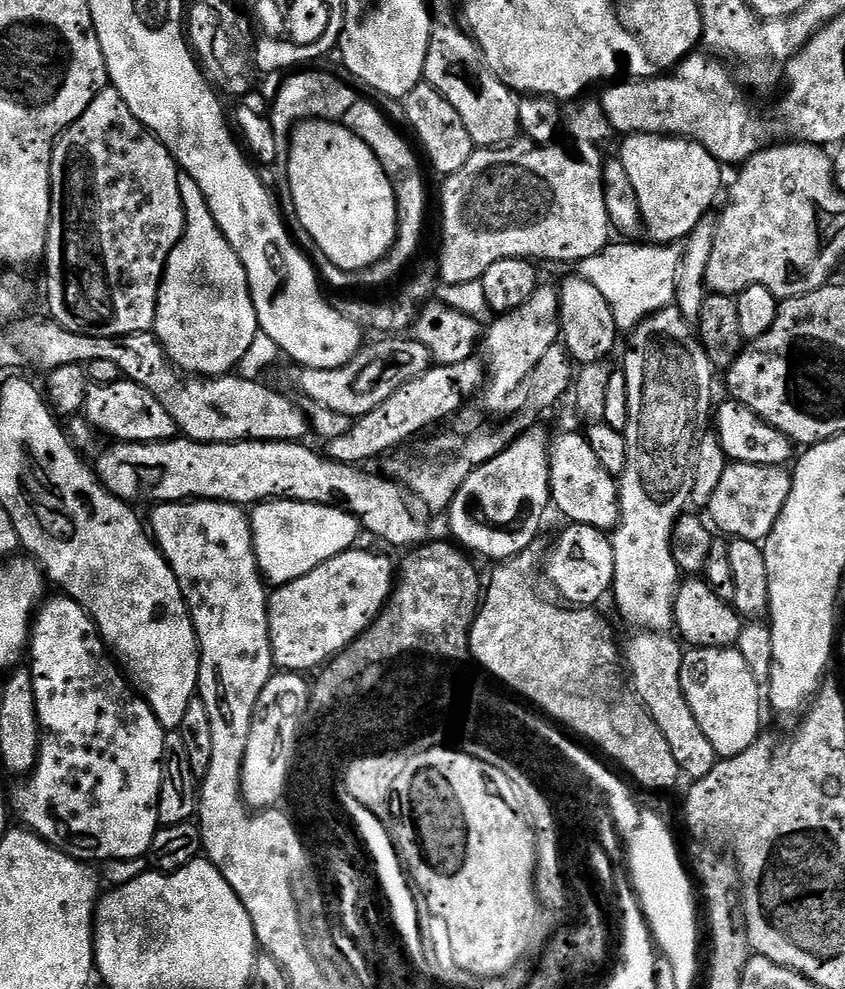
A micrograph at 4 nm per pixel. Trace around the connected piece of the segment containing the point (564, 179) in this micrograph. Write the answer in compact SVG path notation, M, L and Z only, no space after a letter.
M527 138L517 139L515 142L498 148L476 148L472 157L454 174L443 177L444 185L440 188L440 258L438 258L439 277L443 283L457 284L458 282L474 282L480 280L499 260L519 260L531 258L533 261L561 260L564 264L575 265L577 262L598 255L610 243L610 225L606 214L606 194L604 193L604 162L605 157L600 156L601 149L589 143L577 143L576 149L571 152L563 148L560 142L549 144L536 144Z

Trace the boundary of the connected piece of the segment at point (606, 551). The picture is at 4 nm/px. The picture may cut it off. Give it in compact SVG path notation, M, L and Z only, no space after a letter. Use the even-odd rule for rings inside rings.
M569 523L567 527L557 538L556 545L549 550L544 572L565 605L599 605L599 600L611 593L614 582L614 546L609 533L603 528L585 524Z

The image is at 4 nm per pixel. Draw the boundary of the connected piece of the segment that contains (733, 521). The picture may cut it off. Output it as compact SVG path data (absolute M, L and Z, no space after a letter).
M729 463L714 489L714 498L710 498L707 515L712 515L715 531L725 537L763 542L770 530L774 530L774 522L778 522L786 498L790 498L791 485L792 473L787 467Z

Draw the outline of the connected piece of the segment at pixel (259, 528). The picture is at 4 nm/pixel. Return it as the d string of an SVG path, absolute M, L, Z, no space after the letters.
M266 500L263 504L251 509L252 541L254 554L260 567L260 574L269 585L279 586L294 582L294 578L302 578L302 574L310 574L322 562L348 551L362 536L360 521L355 520L350 513L341 508L331 508L321 504L303 504L297 500Z

